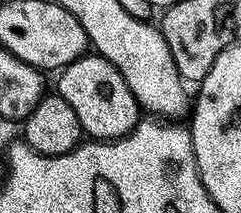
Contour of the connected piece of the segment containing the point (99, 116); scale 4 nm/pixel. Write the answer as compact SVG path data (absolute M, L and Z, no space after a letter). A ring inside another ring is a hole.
M96 55L77 58L61 69L59 76L56 96L67 99L71 111L75 111L79 119L82 134L89 136L90 133L93 141L116 141L119 137L127 136L139 124L143 110L137 104L135 95L131 95L131 87L127 87L123 75L119 75L119 71L107 59Z

